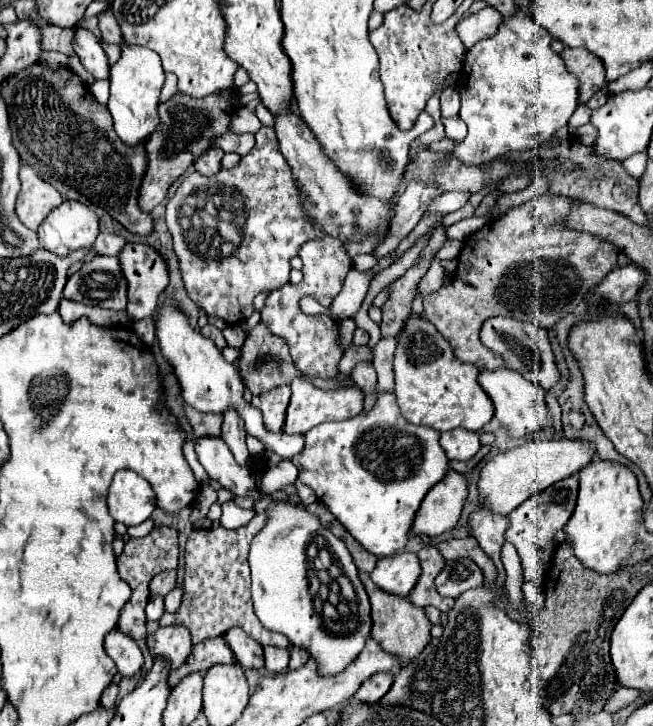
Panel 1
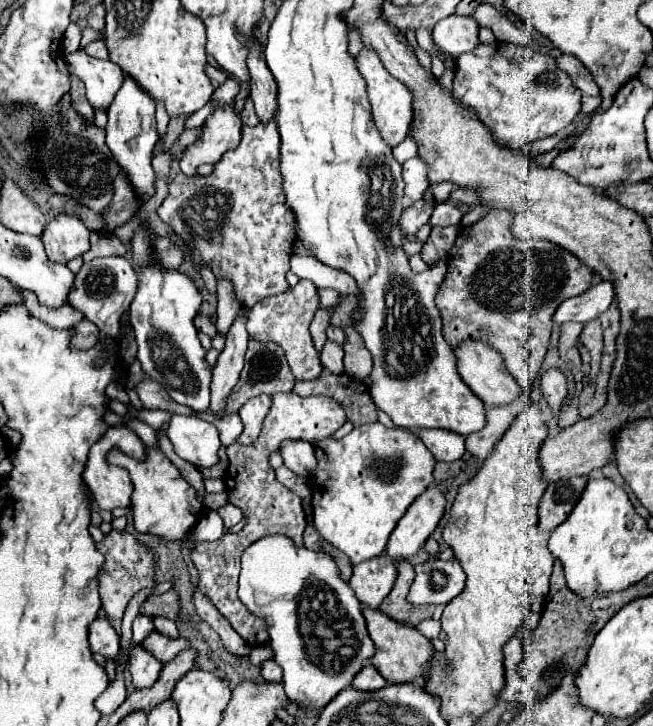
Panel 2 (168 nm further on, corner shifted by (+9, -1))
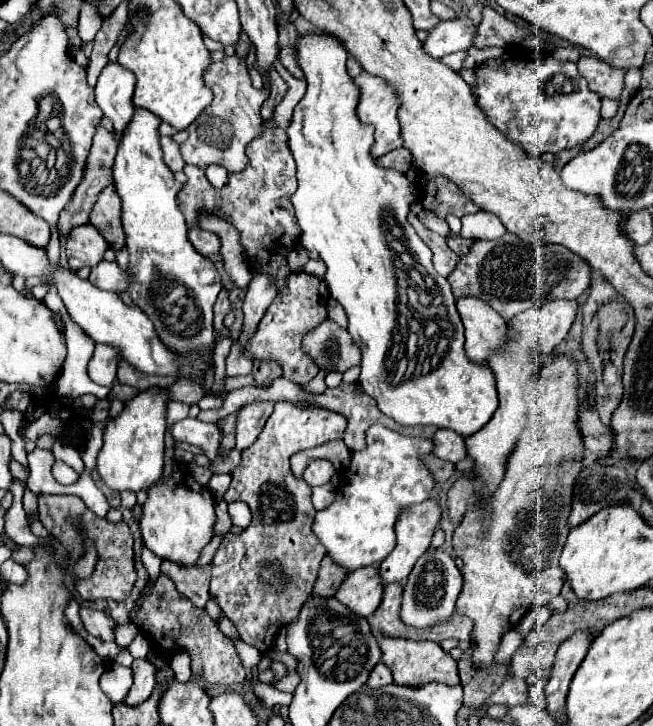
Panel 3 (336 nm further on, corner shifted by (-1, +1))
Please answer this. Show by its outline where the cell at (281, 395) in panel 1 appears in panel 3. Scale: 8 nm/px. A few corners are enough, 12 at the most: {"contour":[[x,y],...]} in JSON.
{"contour":[[271,401],[241,407],[237,415],[239,451],[255,443],[271,413]]}

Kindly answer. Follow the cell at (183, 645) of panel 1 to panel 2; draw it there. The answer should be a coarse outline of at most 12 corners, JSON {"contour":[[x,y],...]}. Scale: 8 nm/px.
{"contour":[[131,649],[129,673],[135,689],[151,687],[163,663],[145,653]]}

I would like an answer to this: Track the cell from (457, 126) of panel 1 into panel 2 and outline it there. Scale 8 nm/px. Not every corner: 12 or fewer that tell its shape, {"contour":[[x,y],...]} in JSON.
{"contour":[[425,163],[403,165],[405,195],[421,201],[427,191]]}

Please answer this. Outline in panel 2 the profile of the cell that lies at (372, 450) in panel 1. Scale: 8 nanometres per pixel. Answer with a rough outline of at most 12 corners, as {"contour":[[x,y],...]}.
{"contour":[[379,421],[313,441],[313,525],[385,551],[435,457]]}

